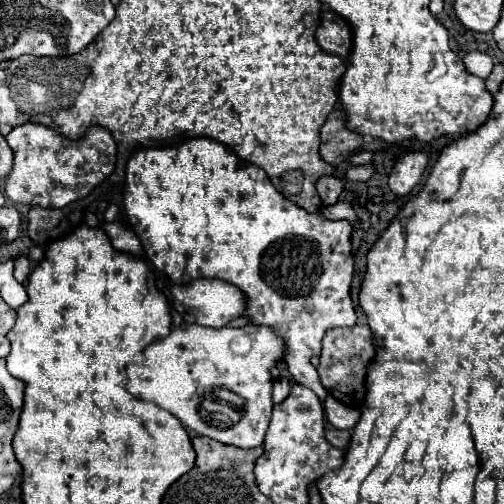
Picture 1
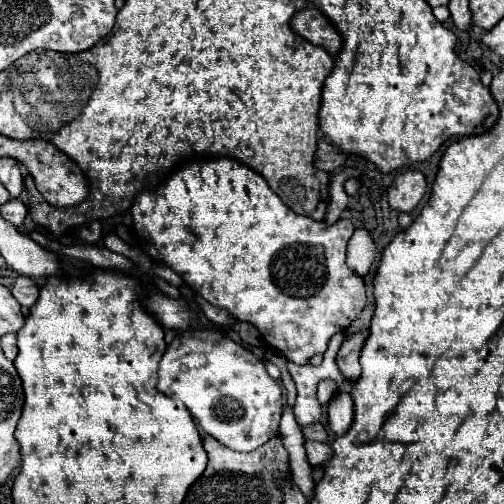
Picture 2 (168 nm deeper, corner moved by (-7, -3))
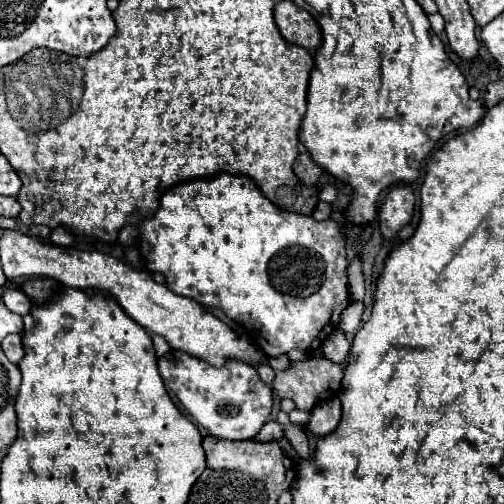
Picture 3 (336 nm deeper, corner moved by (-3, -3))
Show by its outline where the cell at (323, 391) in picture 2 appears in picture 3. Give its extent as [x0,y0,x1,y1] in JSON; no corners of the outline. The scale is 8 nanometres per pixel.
[271,358,343,412]

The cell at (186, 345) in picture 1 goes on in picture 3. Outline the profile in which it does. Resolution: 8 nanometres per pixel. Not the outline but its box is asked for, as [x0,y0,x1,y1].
[159,350,273,440]

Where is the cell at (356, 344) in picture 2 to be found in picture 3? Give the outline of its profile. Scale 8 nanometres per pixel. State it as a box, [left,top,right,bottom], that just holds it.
[323,330,349,364]

